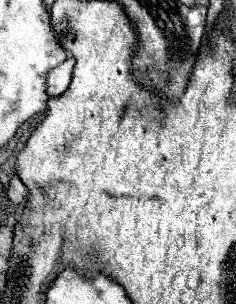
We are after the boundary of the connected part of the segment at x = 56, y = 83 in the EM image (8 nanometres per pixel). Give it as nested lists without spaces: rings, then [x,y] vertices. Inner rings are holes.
[[[67,58],[63,64],[59,64],[57,68],[53,68],[49,72],[49,76],[47,76],[47,94],[49,96],[59,96],[67,90],[71,76],[73,76],[73,66],[75,66],[75,60]]]

